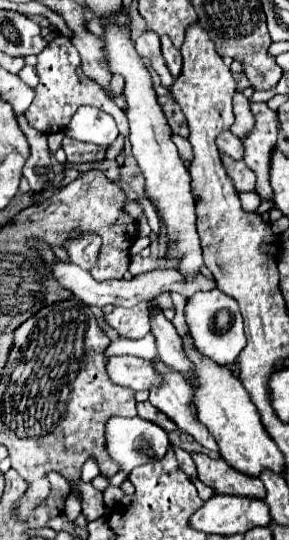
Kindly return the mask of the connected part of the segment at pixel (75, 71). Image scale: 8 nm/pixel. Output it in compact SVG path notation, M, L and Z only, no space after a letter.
M54 31L52 41L46 45L46 49L42 49L42 53L38 53L38 65L36 65L36 69L38 69L40 83L36 85L36 97L34 97L32 105L30 105L30 109L24 113L26 119L28 119L28 123L34 129L38 129L42 133L64 131L78 107L92 105L92 107L98 107L98 109L110 113L116 119L118 129L128 131L128 121L126 121L124 113L104 93L104 89L100 89L100 85L96 85L96 81L92 81L90 77L82 75L78 51L72 47L72 43L68 41L68 37L64 37L60 31Z

